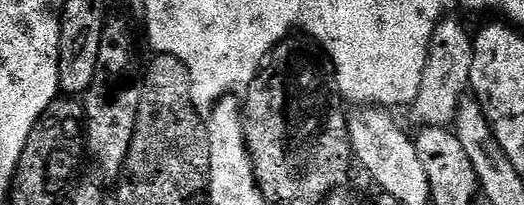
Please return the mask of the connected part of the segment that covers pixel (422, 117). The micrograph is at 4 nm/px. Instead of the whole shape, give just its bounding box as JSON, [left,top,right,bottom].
[412,18,474,128]

